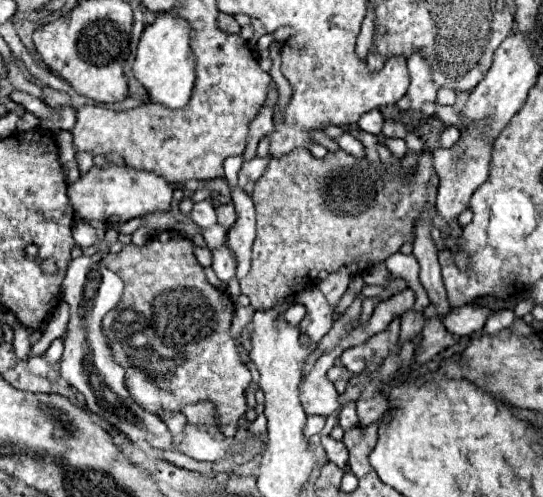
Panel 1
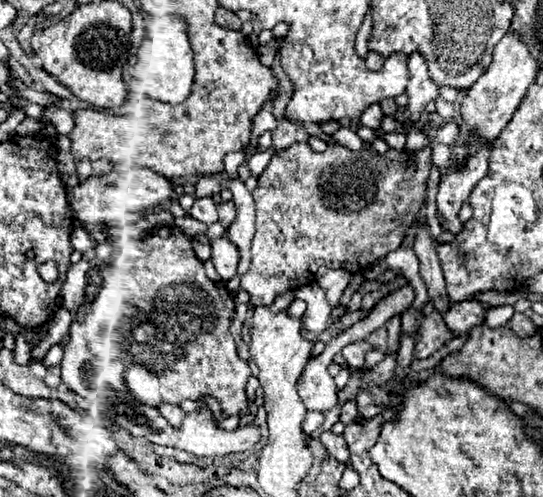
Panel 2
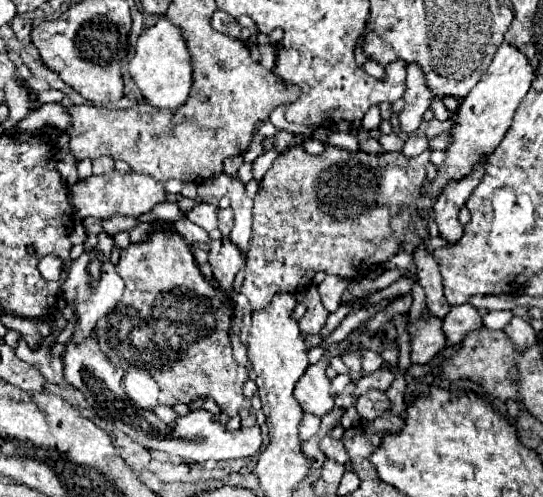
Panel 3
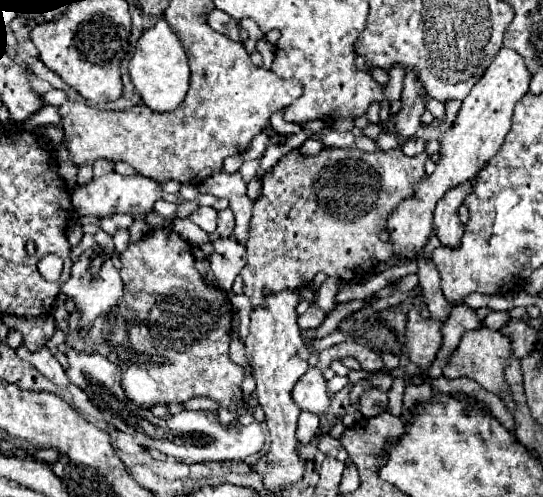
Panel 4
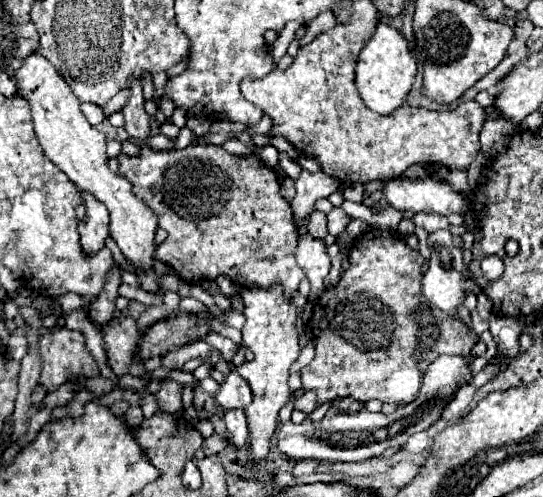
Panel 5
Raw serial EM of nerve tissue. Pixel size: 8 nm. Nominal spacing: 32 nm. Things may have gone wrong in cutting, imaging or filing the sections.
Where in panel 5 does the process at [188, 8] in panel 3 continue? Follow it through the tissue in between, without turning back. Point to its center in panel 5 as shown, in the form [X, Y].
[314, 105]

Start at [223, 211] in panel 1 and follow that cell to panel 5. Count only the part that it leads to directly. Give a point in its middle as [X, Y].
[316, 230]

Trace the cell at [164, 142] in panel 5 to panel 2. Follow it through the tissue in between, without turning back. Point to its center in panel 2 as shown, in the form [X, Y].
[397, 140]

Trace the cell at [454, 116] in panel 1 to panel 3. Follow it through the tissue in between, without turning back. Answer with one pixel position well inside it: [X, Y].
[440, 112]

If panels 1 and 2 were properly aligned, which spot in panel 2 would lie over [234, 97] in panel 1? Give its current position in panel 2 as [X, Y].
[235, 92]

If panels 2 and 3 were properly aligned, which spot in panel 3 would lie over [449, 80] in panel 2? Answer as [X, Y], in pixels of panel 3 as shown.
[448, 85]

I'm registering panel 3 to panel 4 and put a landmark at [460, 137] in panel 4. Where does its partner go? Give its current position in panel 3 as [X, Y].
[460, 137]

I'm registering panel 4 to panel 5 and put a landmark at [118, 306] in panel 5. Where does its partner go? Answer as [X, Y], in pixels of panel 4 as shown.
[424, 306]

